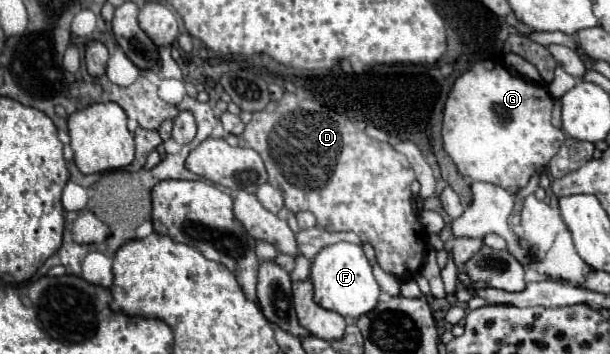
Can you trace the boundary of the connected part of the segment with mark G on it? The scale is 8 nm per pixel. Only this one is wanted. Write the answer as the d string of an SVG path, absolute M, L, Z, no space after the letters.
M482 59L474 63L468 71L464 71L454 81L448 93L444 121L442 121L444 151L452 157L462 177L468 175L472 181L486 181L504 187L510 193L516 193L522 187L526 187L532 175L548 167L550 159L558 153L560 145L566 139L564 131L556 129L550 123L550 115L552 115L552 97L544 85L532 83L508 71L502 63L496 63L492 59Z

